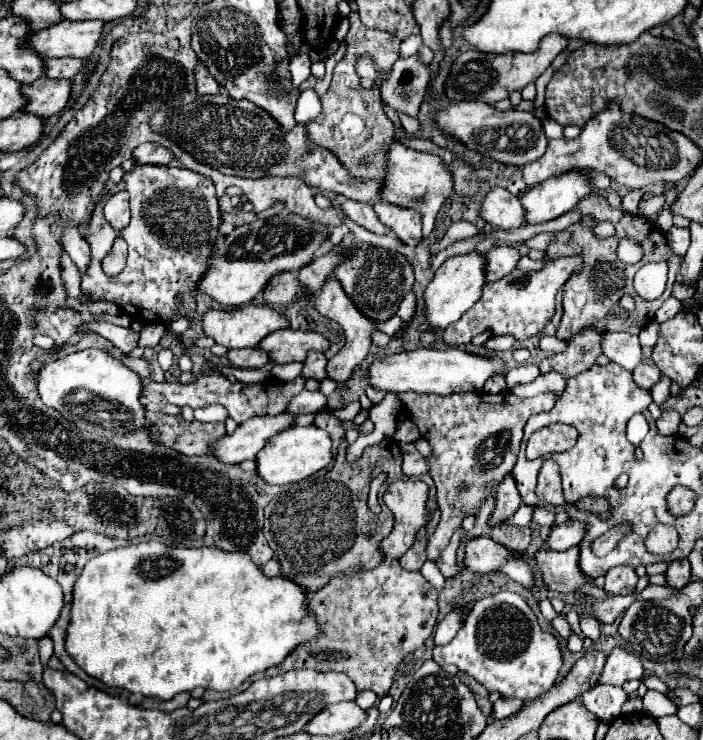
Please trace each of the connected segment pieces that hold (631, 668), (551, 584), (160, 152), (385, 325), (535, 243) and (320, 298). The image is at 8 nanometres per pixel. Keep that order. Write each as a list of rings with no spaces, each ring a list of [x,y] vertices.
[[[616,646],[608,654],[604,672],[600,676],[600,684],[622,686],[626,680],[632,680],[632,678],[640,680],[642,674],[644,674],[642,660],[636,654],[628,652],[624,646]]]
[[[542,548],[536,554],[538,566],[542,570],[544,582],[552,592],[560,594],[572,594],[580,590],[584,584],[594,582],[592,578],[584,576],[580,570],[580,548],[568,548],[564,552]]]
[[[140,144],[136,146],[136,152],[132,152],[132,156],[136,158],[138,164],[172,164],[174,162],[174,154],[160,146],[160,144]]]
[[[394,315],[389,320],[378,324],[377,328],[385,334],[388,334],[390,337],[393,337],[396,331],[400,328],[401,324],[401,319],[398,316]]]
[[[542,232],[542,234],[534,236],[532,240],[528,240],[526,246],[528,246],[528,248],[536,248],[536,250],[546,250],[548,244],[554,240],[554,236],[556,236],[554,232]]]
[[[332,276],[332,280],[328,280],[328,284],[324,284],[324,288],[322,288],[320,292],[316,292],[314,306],[316,306],[316,310],[318,310],[322,316],[326,316],[326,318],[330,318],[330,320],[336,320],[336,322],[344,328],[346,344],[344,344],[344,348],[328,362],[328,376],[334,378],[334,380],[338,380],[340,384],[344,384],[344,382],[352,376],[352,372],[354,372],[354,370],[364,362],[364,358],[368,356],[370,346],[372,346],[372,332],[376,330],[376,320],[364,316],[364,314],[356,308],[356,304],[346,296],[346,292],[342,290],[340,282],[338,282],[334,276]]]

